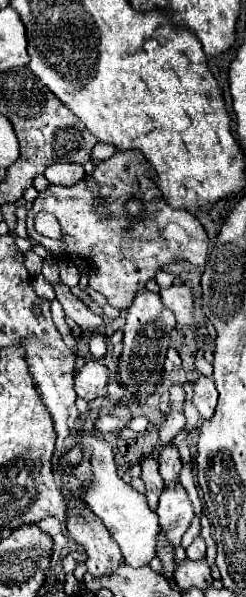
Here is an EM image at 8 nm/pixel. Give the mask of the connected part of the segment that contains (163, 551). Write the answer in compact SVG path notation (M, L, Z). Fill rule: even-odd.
M164 533L158 535L158 547L156 547L156 555L164 561L164 575L166 579L172 579L172 571L174 571L174 565L172 565L172 557L174 557L174 551L168 547L166 539L164 539Z

